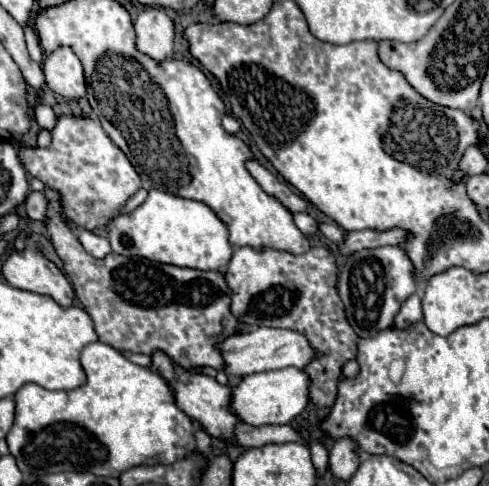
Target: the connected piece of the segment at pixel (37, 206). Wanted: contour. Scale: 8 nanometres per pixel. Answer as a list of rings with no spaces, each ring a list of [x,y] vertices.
[[[32,191],[28,195],[28,199],[26,199],[26,213],[34,221],[44,221],[44,215],[46,215],[46,199],[44,199],[44,193]]]

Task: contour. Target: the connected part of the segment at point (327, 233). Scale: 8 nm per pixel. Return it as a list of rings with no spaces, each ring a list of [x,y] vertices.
[[[320,223],[320,233],[322,233],[326,239],[334,241],[334,243],[344,241],[344,231],[342,231],[338,225],[334,225],[334,223]]]

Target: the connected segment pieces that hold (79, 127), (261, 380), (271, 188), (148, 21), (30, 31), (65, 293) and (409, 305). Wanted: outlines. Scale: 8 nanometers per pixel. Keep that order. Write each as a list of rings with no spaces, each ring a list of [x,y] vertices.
[[[58,117],[48,149],[26,149],[18,145],[18,155],[32,177],[62,193],[64,215],[88,231],[106,227],[110,219],[120,215],[120,207],[142,187],[140,175],[128,157],[112,145],[96,117]]]
[[[286,367],[278,371],[266,371],[242,377],[240,385],[234,387],[234,403],[232,409],[246,421],[248,425],[280,425],[294,421],[308,405],[308,375],[298,367]]]
[[[248,161],[246,167],[248,167],[250,175],[260,183],[260,187],[262,187],[266,193],[274,195],[288,211],[292,211],[292,213],[306,211],[308,201],[306,201],[304,197],[300,197],[288,183],[276,179],[276,177],[274,177],[266,167],[262,167],[258,161]]]
[[[148,7],[138,13],[134,21],[136,47],[138,51],[162,61],[172,55],[174,43],[174,21],[162,7]]]
[[[32,25],[24,27],[24,33],[26,33],[26,45],[28,45],[28,53],[34,61],[42,61],[42,49],[40,49],[40,43],[38,43],[38,37],[36,37],[36,31]]]
[[[10,249],[4,265],[2,265],[4,279],[16,289],[28,289],[32,293],[50,295],[62,307],[74,303],[74,289],[66,275],[38,249]]]
[[[410,295],[410,297],[402,303],[398,315],[394,317],[394,327],[404,329],[404,327],[408,327],[408,325],[412,325],[412,323],[416,323],[416,321],[422,321],[420,297],[418,297],[418,295]]]

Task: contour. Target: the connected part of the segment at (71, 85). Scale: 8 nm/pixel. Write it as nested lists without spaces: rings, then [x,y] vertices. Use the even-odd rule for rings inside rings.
[[[60,47],[52,51],[48,57],[44,57],[42,69],[46,75],[46,85],[54,93],[66,99],[84,97],[86,81],[84,81],[82,63],[70,47]]]

